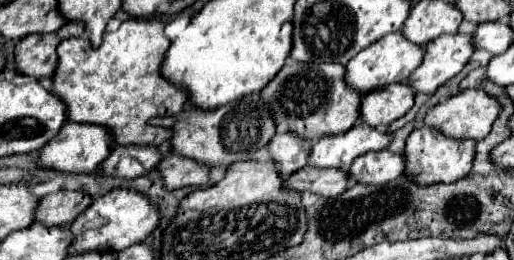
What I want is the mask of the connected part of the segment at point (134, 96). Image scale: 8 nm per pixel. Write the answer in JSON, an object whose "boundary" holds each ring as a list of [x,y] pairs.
{"boundary":[[[130,18],[120,24],[116,32],[106,32],[104,40],[98,48],[90,46],[88,38],[68,38],[58,46],[58,66],[54,74],[52,92],[60,96],[68,106],[68,120],[74,122],[88,122],[88,124],[102,124],[114,132],[114,140],[120,146],[128,144],[162,144],[164,140],[172,138],[172,128],[160,128],[148,124],[150,118],[156,116],[172,116],[184,108],[188,102],[188,92],[172,86],[162,74],[160,66],[164,62],[166,50],[170,40],[164,36],[164,22],[160,20],[144,20],[144,18]]]}

